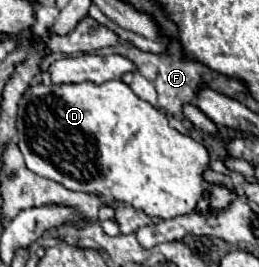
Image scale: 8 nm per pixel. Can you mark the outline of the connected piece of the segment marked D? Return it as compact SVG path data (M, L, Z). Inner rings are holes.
M108 81L104 85L36 83L28 87L18 103L18 147L26 159L26 167L36 175L52 179L72 191L112 197L150 217L172 219L176 215L190 215L196 211L196 203L206 191L212 199L212 213L222 211L236 197L230 189L204 181L202 171L210 161L204 145L172 129L168 117L160 113L158 107L142 101L124 81Z

